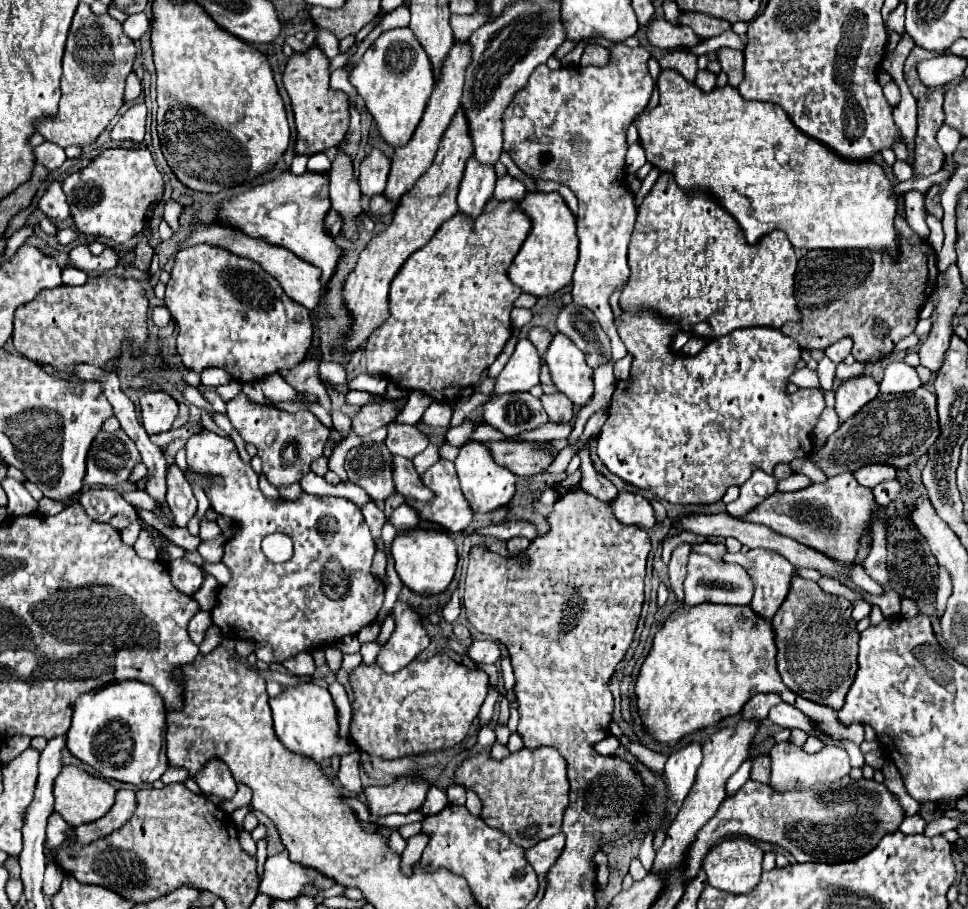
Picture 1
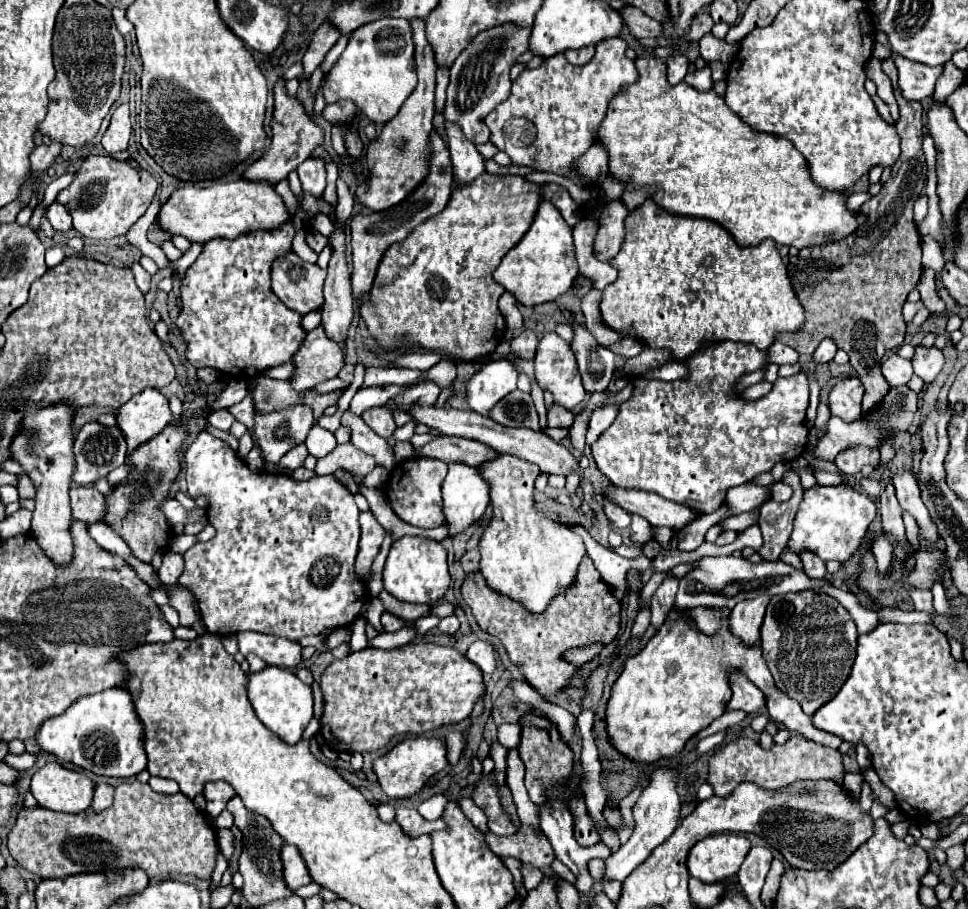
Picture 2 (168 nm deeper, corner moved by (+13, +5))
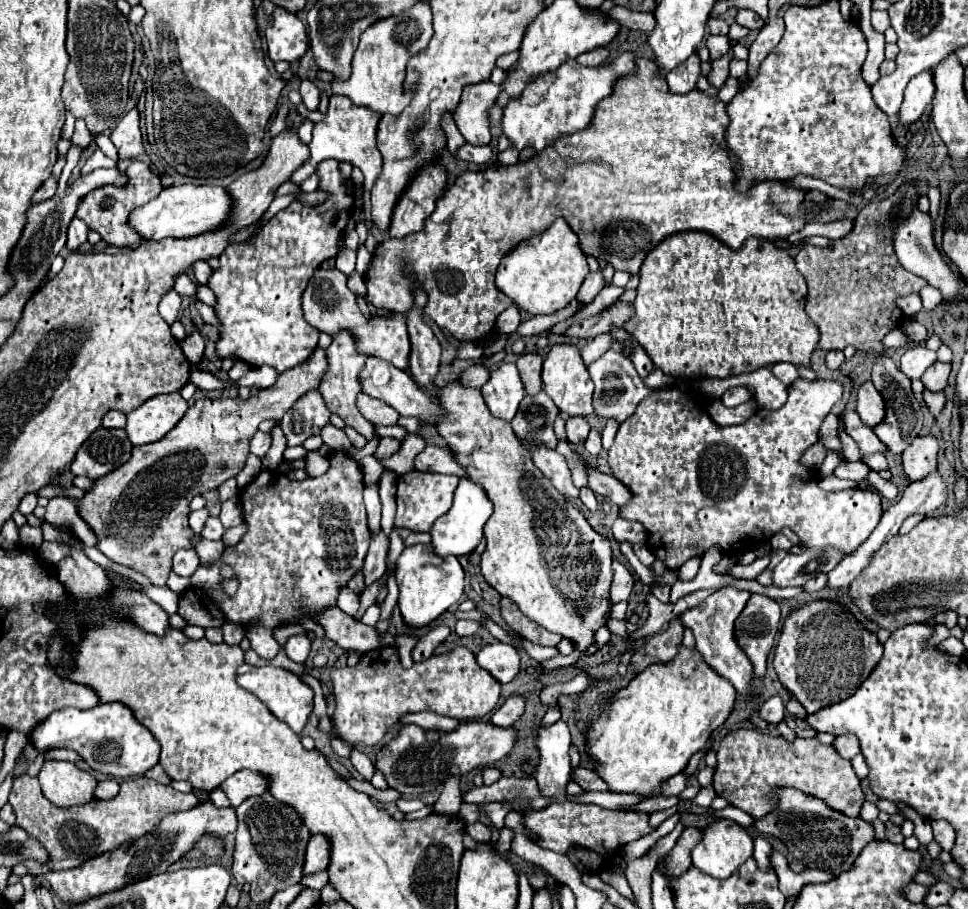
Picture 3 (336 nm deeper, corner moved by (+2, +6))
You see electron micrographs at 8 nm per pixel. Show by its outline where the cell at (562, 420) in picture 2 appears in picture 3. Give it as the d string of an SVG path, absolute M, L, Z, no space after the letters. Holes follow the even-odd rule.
M572 416L566 420L566 438L574 446L578 446L586 440L588 430L590 430L590 424L586 422L584 416Z

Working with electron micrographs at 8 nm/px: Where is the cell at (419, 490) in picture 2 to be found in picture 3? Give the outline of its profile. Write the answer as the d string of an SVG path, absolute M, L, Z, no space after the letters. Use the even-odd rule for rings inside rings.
M412 470L404 476L398 478L398 492L396 492L396 526L410 528L414 532L430 532L432 524L450 510L452 506L452 494L458 486L456 476L446 476L446 474L434 474L434 472L420 472Z

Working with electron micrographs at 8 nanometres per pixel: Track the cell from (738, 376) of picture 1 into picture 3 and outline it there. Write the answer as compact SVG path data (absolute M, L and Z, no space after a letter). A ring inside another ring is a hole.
M798 378L788 386L788 400L782 408L760 408L744 424L718 426L708 416L702 405L702 396L696 390L654 390L638 404L636 412L620 424L614 444L608 450L612 474L636 494L632 506L624 506L620 516L626 520L638 520L650 530L648 550L670 570L680 568L692 556L702 556L714 544L724 552L738 552L738 548L744 546L740 542L742 536L752 536L752 540L762 542L780 528L796 532L800 544L806 548L836 548L846 554L854 552L880 522L884 512L880 494L862 488L824 492L818 488L816 470L798 464L800 456L818 442L820 424L840 396L842 384L834 380Z

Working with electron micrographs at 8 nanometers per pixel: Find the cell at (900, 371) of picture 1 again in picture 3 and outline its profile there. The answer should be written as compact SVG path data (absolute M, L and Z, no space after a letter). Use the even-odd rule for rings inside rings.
M914 346L914 348L908 348L904 354L902 354L902 362L900 362L900 370L910 378L910 380L918 380L922 378L922 374L926 372L926 368L930 364L936 362L936 352L928 350L926 346Z

